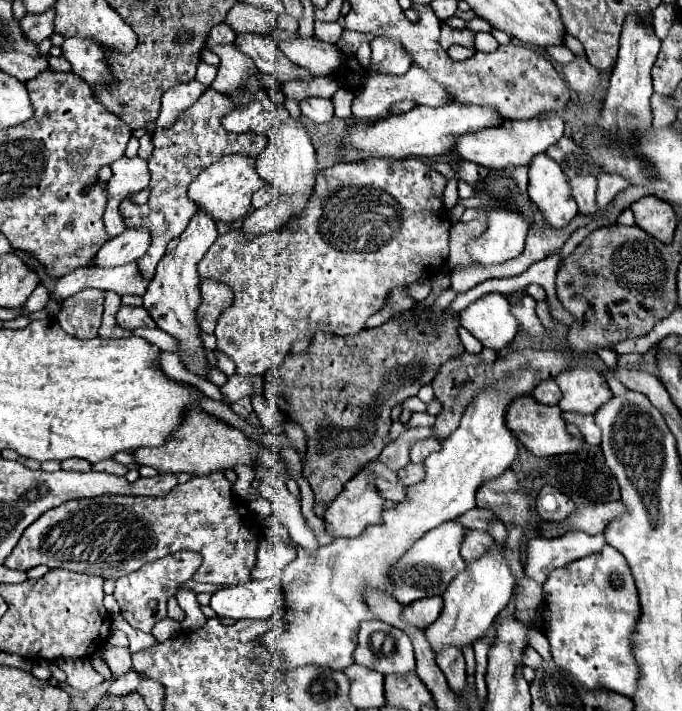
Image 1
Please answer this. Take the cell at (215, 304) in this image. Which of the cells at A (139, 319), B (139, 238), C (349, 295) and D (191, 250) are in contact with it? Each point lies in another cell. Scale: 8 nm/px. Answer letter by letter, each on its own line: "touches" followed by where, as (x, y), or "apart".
A: apart
B: apart
C: touches (230, 304)
D: touches (197, 307)

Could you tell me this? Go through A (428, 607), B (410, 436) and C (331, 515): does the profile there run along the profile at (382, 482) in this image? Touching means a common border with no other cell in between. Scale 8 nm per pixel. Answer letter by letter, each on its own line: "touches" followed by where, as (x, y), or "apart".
A: apart
B: touches (386, 466)
C: touches (375, 482)

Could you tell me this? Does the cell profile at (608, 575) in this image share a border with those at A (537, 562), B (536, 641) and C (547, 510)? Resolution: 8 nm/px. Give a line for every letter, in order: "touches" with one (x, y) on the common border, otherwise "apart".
A: touches (574, 560)
B: touches (549, 644)
C: apart

